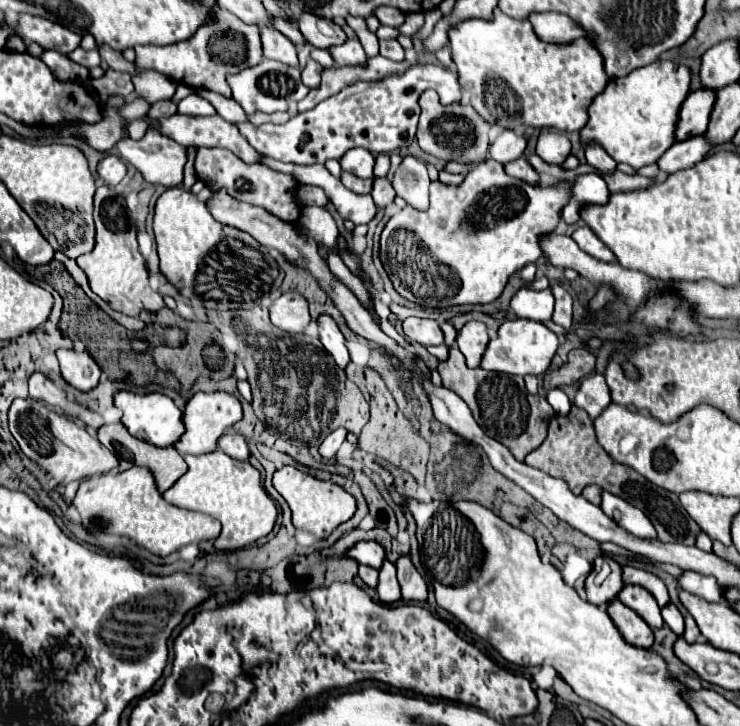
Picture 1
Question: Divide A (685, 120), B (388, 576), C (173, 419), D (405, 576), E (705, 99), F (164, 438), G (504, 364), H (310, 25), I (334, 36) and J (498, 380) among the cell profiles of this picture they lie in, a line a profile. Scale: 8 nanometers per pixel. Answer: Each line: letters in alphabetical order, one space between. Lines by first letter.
A E
B
C F
D
G
H I
J

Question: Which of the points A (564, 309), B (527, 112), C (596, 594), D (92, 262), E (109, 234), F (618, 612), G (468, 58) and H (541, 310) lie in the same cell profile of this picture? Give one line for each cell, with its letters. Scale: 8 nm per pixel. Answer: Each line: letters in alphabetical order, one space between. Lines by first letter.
A
B G
C
D E
F
H

